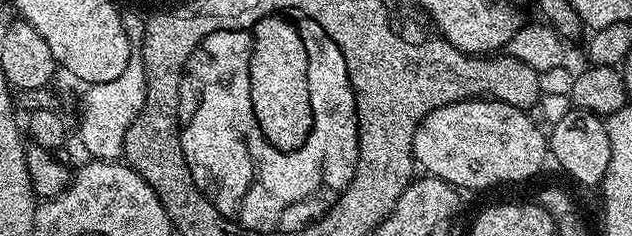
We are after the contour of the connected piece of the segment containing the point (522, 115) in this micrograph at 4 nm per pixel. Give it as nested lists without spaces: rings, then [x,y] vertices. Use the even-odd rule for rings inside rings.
[[[493,98],[457,100],[455,104],[432,110],[422,119],[414,135],[414,159],[417,167],[425,175],[442,179],[458,190],[490,188],[493,184],[514,184],[518,181],[537,177],[539,173],[536,171],[536,166],[544,166],[538,161],[538,156],[548,156],[548,140],[544,132],[541,132],[534,125],[534,120],[530,115],[529,111],[513,108],[503,104],[501,100]],[[518,154],[526,156],[526,160],[522,162],[518,158]],[[508,156],[514,158],[514,162],[510,162],[510,164],[520,164],[520,166],[526,164],[526,168],[508,170],[506,168],[508,166]]]

